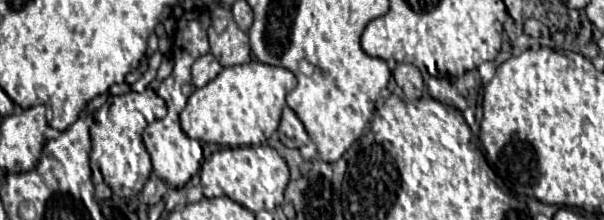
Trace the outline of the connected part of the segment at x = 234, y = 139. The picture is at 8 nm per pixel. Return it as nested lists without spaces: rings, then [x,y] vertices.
[[[259,61],[225,67],[211,83],[191,93],[181,113],[181,129],[191,139],[223,147],[261,145],[277,131],[285,95],[295,85],[295,75],[285,67],[273,67]]]

